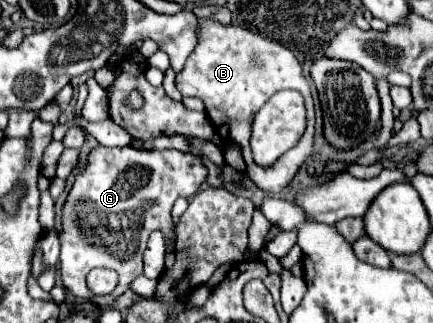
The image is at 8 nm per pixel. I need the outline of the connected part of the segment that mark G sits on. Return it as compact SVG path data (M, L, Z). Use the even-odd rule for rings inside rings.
M95 147L87 155L87 163L79 167L79 173L75 177L75 183L67 195L67 201L61 209L61 279L69 293L73 293L79 299L87 299L91 303L97 303L99 307L111 305L119 295L123 295L129 285L143 273L143 251L147 249L149 233L155 229L161 229L165 233L165 239L173 233L171 223L171 207L179 197L191 197L197 193L201 183L207 177L207 167L201 163L199 157L191 153L183 153L177 149L165 149L165 151L147 151L147 149L135 149L135 147ZM105 267L119 273L119 285L109 295L93 295L87 289L85 277L91 269Z

